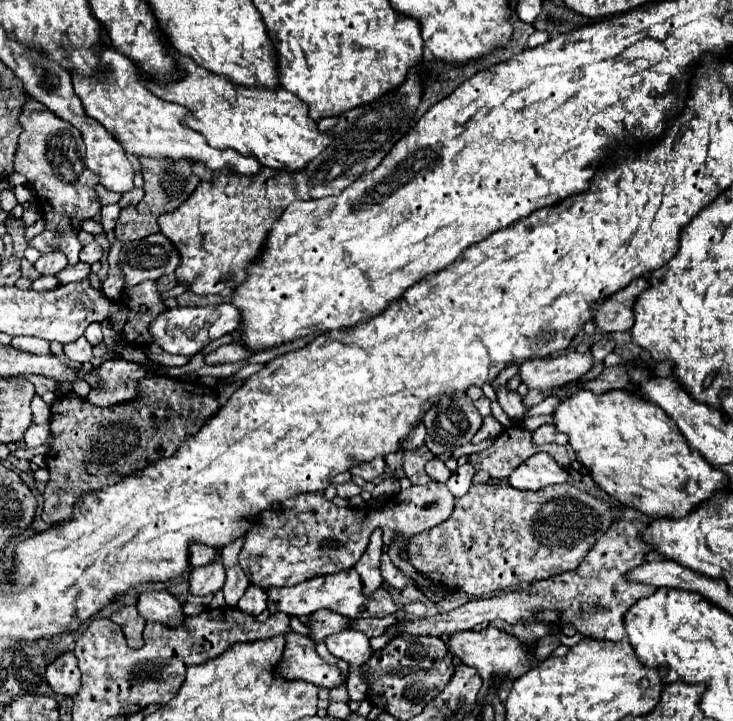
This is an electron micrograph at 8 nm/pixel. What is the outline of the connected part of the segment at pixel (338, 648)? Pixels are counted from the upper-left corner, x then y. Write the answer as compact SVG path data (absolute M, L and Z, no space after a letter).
M354 628L340 634L332 634L326 640L326 646L332 656L348 662L348 696L352 702L362 702L368 692L368 682L364 678L364 666L372 656L370 638Z

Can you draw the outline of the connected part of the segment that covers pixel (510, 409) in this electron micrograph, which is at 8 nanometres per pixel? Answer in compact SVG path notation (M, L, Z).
M500 386L500 388L496 388L496 396L498 396L498 402L500 402L502 410L510 418L520 418L520 416L526 414L522 398L520 398L520 394L516 390L510 390L508 386Z

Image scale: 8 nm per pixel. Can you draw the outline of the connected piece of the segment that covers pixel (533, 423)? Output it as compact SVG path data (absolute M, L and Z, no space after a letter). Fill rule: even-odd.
M548 414L548 416L532 416L532 418L526 418L526 420L522 422L522 426L524 426L526 430L536 430L536 428L540 428L542 424L554 424L554 416L552 416L552 414Z

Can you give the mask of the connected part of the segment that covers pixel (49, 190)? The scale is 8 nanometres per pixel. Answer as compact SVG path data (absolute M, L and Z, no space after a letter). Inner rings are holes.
M36 100L26 102L24 112L20 114L20 124L24 132L20 136L14 170L28 178L28 184L36 192L38 204L42 208L50 206L46 210L46 222L50 224L50 228L44 228L44 232L40 232L30 242L30 246L40 250L41 254L60 251L66 254L69 264L75 265L79 262L79 253L82 250L82 244L78 240L82 222L94 218L94 214L102 208L96 196L96 186L100 180L84 164L84 142L80 132L72 128L72 124L60 120L48 108L44 108L44 104Z

